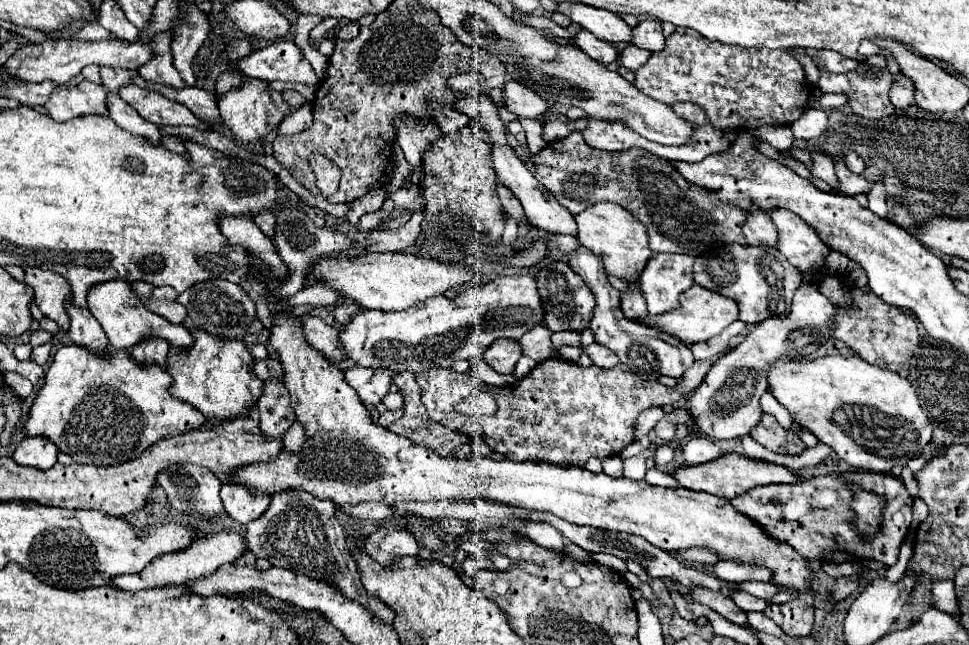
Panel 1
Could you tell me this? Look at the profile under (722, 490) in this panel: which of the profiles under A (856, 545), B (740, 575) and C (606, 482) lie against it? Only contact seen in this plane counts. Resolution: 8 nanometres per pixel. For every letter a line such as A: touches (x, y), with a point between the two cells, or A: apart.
A: touches (763, 485)
B: apart
C: touches (705, 493)

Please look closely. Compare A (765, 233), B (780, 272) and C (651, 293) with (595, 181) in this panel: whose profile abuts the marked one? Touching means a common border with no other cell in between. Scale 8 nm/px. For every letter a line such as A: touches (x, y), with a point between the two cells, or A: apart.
A: touches (742, 229)
B: touches (721, 246)
C: touches (675, 253)

